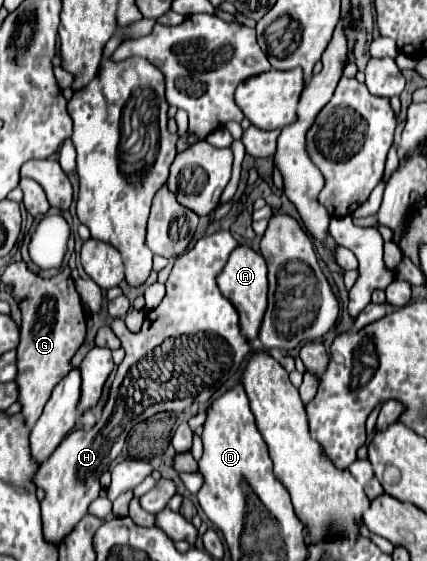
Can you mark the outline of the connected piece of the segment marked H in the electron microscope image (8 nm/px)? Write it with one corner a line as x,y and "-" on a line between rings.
227,229
201,237
191,249
175,259
173,271
165,283
167,293
163,301
157,309
147,311
137,333
131,333
121,317
111,321
111,329
125,349
125,359
117,367
101,419
85,433
83,429
73,429
63,437
59,447
35,475
35,485
45,489
45,499
40,506
47,541
61,543
87,513
91,501
99,497
99,477
121,453
131,427
161,411
183,411
203,391
205,401
209,401
219,387
239,373
251,345
243,341
239,333
239,315
235,307
217,287
217,275
237,247
237,239

